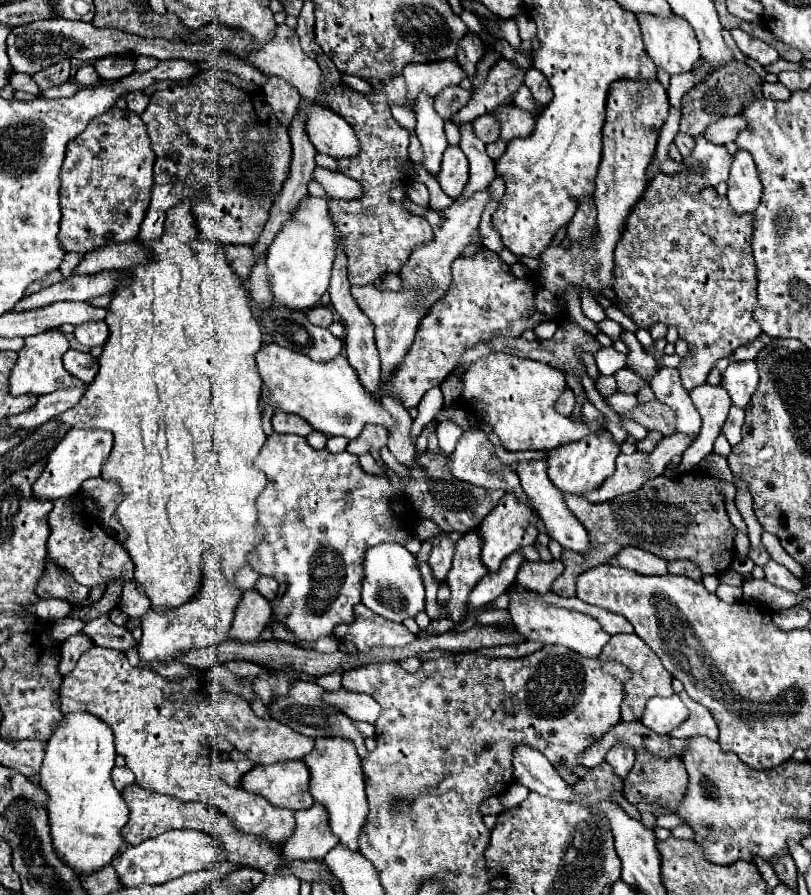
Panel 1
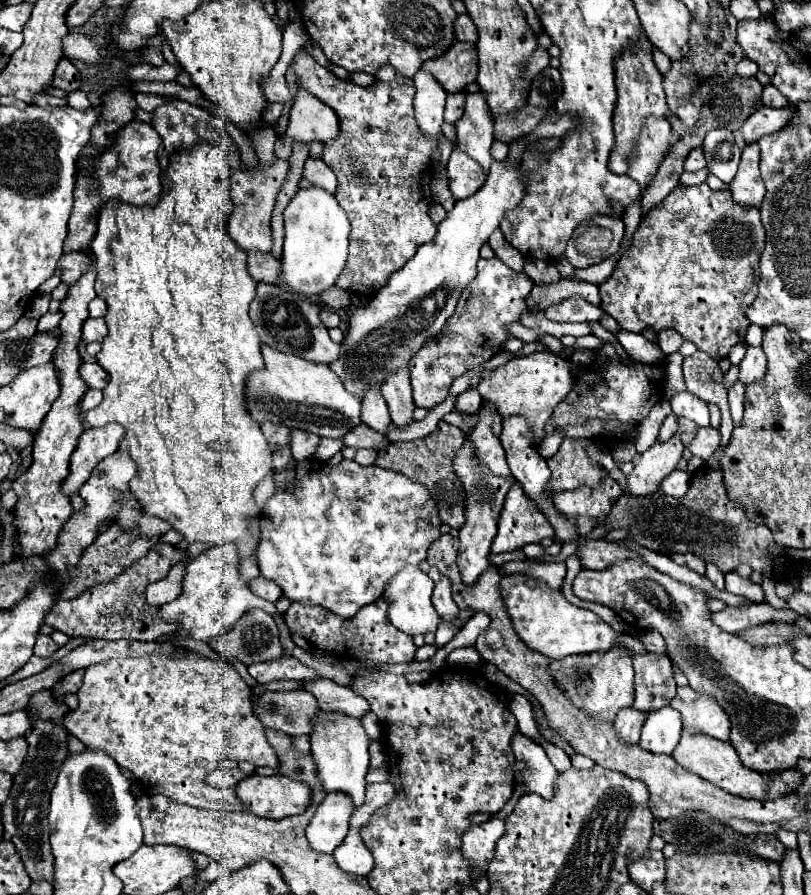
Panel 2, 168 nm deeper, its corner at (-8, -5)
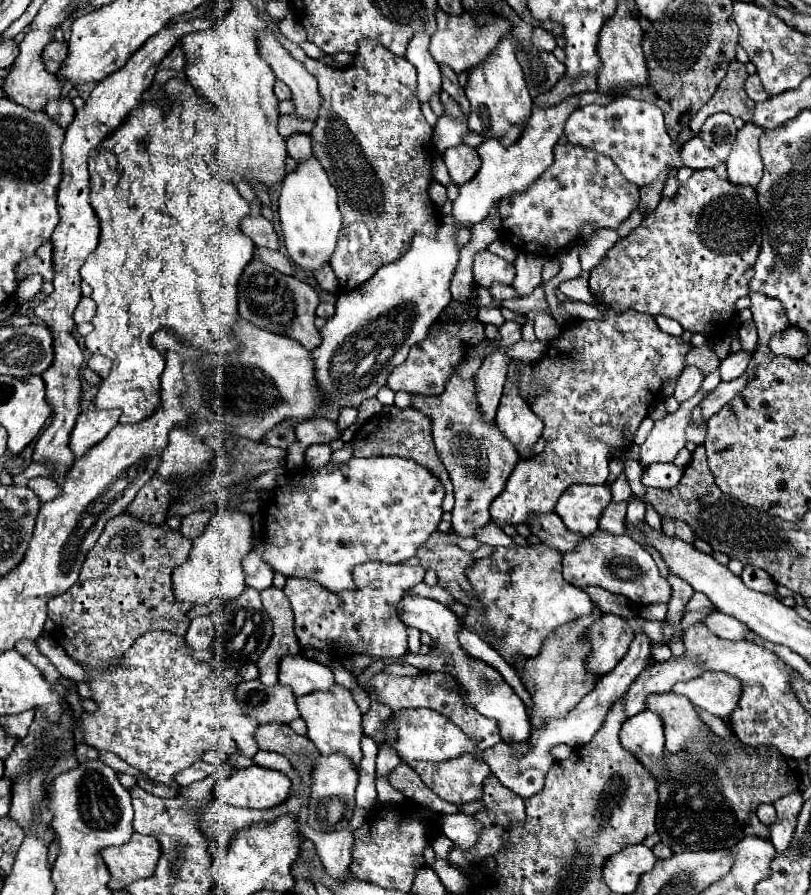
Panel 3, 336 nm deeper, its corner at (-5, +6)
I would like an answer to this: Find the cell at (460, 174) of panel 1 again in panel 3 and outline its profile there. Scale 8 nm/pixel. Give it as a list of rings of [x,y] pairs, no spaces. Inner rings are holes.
[[[461,145],[445,151],[445,165],[449,169],[453,183],[463,185],[475,177],[475,173],[481,167],[481,159],[477,155],[477,149],[469,145]]]

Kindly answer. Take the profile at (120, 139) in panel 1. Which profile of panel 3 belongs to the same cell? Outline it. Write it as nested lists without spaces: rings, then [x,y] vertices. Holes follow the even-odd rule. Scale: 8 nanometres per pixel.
[[[29,275],[27,279],[23,279],[23,283],[19,283],[17,287],[17,297],[19,301],[31,301],[43,285],[43,277],[41,275]]]

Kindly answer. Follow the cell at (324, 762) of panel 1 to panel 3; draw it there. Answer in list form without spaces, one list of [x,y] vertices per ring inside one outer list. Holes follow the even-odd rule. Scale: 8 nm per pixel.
[[[337,685],[329,693],[313,693],[305,697],[297,697],[297,707],[301,717],[307,723],[307,737],[315,743],[315,747],[321,751],[321,755],[333,755],[333,753],[343,753],[353,765],[359,765],[363,753],[361,753],[361,737],[363,737],[363,727],[361,727],[361,711],[355,705],[351,691]]]

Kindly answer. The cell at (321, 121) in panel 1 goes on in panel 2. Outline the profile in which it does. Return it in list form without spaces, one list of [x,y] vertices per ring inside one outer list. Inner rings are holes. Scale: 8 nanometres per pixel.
[[[302,86],[294,94],[294,104],[290,108],[286,136],[298,142],[328,142],[340,132],[336,114],[322,104],[314,94],[308,94]]]

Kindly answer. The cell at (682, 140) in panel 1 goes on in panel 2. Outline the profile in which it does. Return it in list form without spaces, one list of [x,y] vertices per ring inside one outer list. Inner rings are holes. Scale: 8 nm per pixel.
[[[694,148],[694,150],[688,154],[686,162],[684,162],[684,170],[686,170],[686,172],[698,172],[698,170],[702,170],[702,168],[706,168],[704,152],[702,152],[702,148]]]

